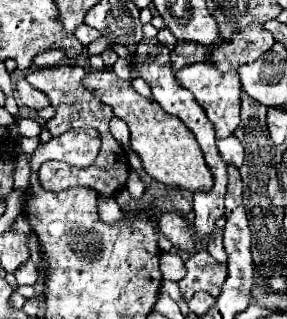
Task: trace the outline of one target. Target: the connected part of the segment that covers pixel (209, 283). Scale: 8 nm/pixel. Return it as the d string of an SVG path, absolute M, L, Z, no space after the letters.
M206 250L190 254L188 274L178 282L184 302L188 302L192 294L200 290L218 296L226 280L226 274L226 264L216 264L216 260L212 260L212 256L208 256Z

